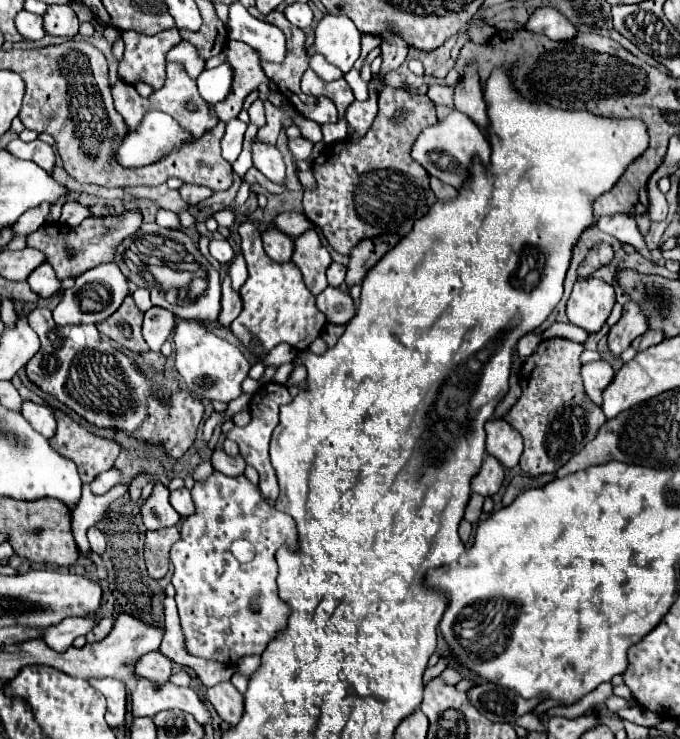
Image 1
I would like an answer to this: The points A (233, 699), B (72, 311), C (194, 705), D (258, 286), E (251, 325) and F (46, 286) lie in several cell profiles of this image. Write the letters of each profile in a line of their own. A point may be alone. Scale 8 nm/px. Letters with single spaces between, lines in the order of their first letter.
A
B
C
D E
F

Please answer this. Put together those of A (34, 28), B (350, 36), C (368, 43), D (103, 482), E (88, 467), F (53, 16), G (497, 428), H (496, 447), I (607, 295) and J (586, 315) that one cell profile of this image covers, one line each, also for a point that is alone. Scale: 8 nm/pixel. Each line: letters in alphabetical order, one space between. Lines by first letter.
A
B
C
D
E
F
G H
I J

